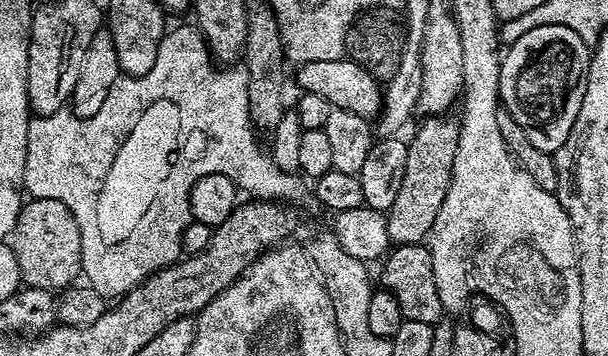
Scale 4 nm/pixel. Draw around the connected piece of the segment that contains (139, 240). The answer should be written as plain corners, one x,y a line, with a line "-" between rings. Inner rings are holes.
195,26
176,27
167,32
164,40
158,45
158,57
154,57
154,65
150,73
135,77
122,77
110,89
106,101
102,101
102,109
94,113
89,119
79,119
71,110
65,109
58,113
50,113
39,117
29,118
28,121
28,144
26,145
26,169
24,170
24,191
34,199
49,199
50,201
62,201
70,213
74,213
74,221
78,221
78,233
82,233
82,272
83,278
91,285
98,294
105,297
119,297
131,291
141,281
147,279
163,267
177,262
181,258
182,248
180,239
189,223
193,222
192,210
190,209
190,189
202,177
210,173
222,173
228,175
239,187
245,196
255,197
260,201
283,201
288,205
297,205
304,198
309,197
310,191
304,188
305,180
299,174
282,170
275,159
267,150
260,148
256,140
257,128
253,126
251,111
248,108
248,77
243,70
224,71
216,75
212,68
213,56
210,54
207,42

